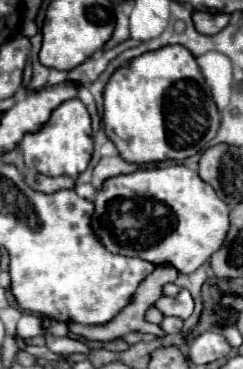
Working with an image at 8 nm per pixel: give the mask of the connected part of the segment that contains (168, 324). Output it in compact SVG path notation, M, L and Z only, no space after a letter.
M165 318L161 322L161 330L165 334L177 334L177 332L181 332L181 328L183 328L183 320L181 318Z

